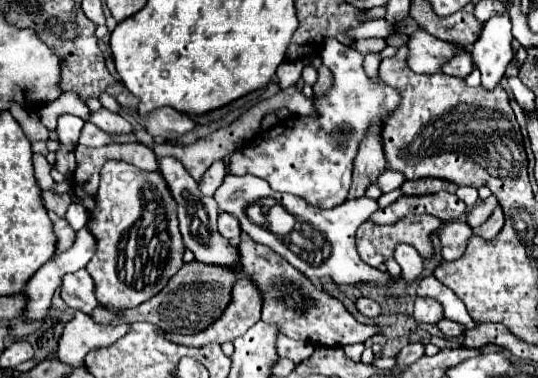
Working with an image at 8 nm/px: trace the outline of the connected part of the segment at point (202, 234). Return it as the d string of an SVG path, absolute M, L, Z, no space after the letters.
M162 157L160 161L160 173L164 175L174 201L178 203L178 219L180 219L180 231L184 237L184 245L194 253L196 259L202 263L216 263L216 265L240 265L236 249L226 241L218 229L216 229L216 217L218 207L214 197L206 197L198 191L198 185L194 177L186 171L186 167L176 157Z

